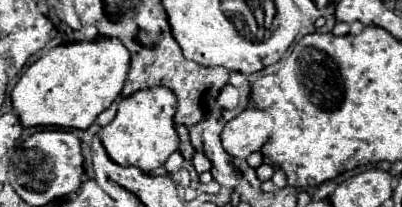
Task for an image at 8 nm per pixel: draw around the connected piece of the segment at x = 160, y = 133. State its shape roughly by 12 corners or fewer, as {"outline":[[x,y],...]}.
{"outline":[[166,88],[120,100],[98,138],[144,174],[178,150]]}

